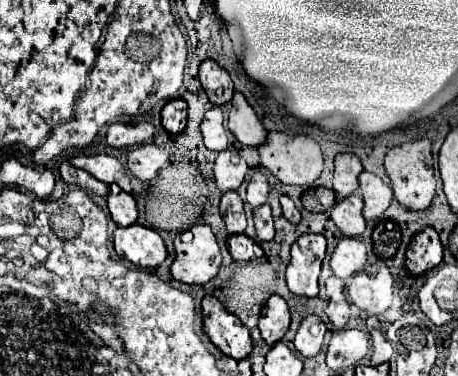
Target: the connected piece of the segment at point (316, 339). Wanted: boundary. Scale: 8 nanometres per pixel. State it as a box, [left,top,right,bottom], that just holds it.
[295,315,325,357]

